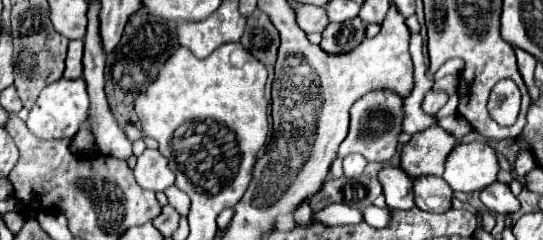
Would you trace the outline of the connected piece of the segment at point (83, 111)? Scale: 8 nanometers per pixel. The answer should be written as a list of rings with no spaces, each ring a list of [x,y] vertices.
[[[60,78],[60,80],[52,82],[52,84],[48,84],[40,92],[34,108],[30,110],[30,116],[26,120],[26,126],[28,126],[28,130],[32,134],[36,134],[42,140],[72,138],[78,132],[78,128],[82,126],[82,122],[86,122],[88,106],[90,106],[90,100],[88,100],[84,78],[78,78],[78,80]]]

